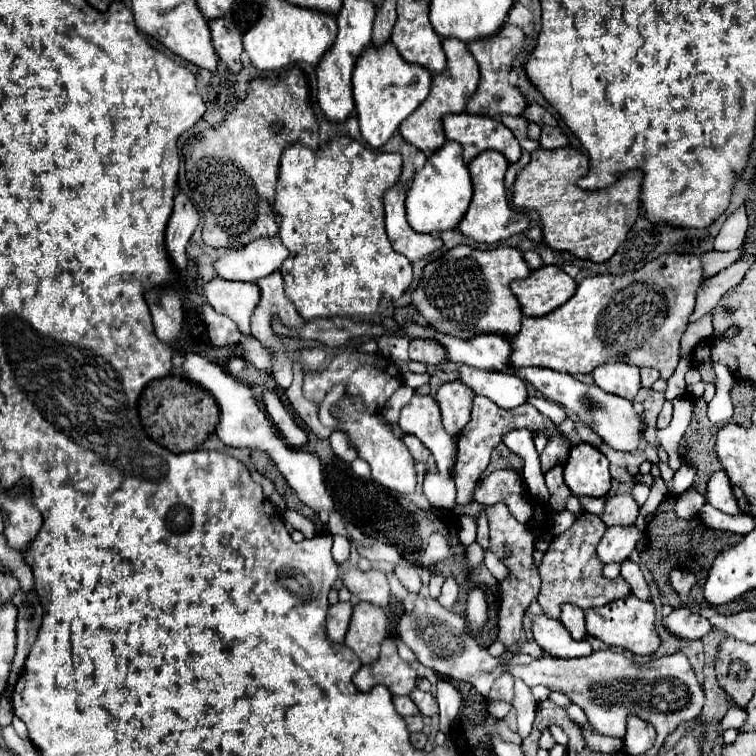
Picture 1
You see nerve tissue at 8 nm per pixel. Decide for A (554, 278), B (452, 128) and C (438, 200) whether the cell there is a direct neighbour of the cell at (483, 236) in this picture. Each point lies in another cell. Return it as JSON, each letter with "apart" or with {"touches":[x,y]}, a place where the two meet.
{"A":"apart","B":{"touches":[494,150]},"C":{"touches":[471,194]}}

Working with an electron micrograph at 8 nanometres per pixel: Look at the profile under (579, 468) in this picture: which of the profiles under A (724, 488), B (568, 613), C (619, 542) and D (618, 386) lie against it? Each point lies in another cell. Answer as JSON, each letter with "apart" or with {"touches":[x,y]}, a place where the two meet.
{"A":"apart","B":"apart","C":"apart","D":"apart"}

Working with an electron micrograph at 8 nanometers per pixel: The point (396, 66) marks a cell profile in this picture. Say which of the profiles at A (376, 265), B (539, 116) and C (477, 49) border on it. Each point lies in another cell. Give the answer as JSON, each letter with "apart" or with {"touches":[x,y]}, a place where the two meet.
{"A":{"touches":[373,148]},"B":"apart","C":"apart"}

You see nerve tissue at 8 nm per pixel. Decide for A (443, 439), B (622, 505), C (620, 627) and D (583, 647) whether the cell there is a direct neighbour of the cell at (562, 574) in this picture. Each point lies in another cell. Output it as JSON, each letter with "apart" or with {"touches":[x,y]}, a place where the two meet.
{"A":"apart","B":{"touches":[602,521]},"C":{"touches":[607,602]},"D":{"touches":[549,616]}}

